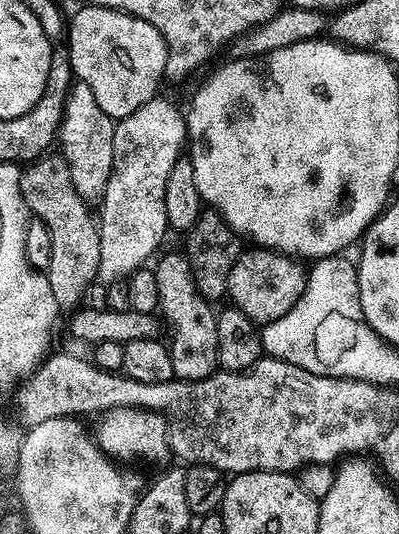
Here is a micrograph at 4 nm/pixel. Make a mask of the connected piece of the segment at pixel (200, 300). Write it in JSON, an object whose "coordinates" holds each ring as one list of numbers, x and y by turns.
{"coordinates":[[180,251,168,252,162,256,155,261,154,271,158,278,159,311,167,323,168,320,172,323,173,328,168,353,170,362,174,362,174,377,177,380,201,380,217,371,220,362,216,333,217,313,212,312,213,305,196,289,187,255]]}

